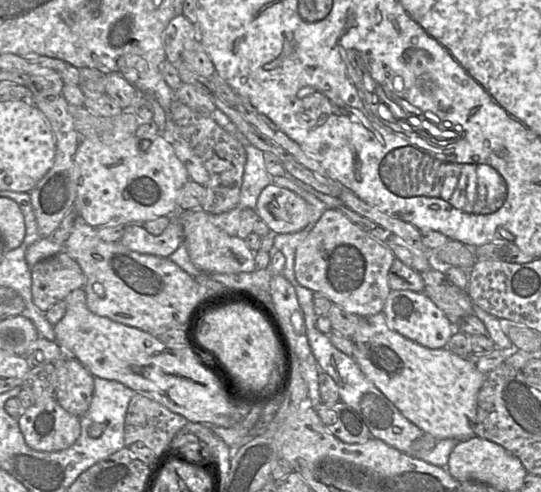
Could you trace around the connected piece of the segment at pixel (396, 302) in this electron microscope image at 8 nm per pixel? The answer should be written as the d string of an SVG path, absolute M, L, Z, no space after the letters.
M391 290L382 313L392 330L430 349L444 348L456 330L444 312L423 292Z

